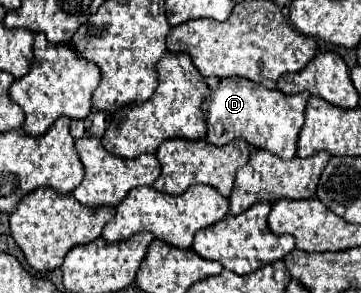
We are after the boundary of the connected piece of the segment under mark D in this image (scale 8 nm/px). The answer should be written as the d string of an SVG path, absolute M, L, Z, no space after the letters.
M223 79L205 101L205 139L211 145L227 145L229 141L245 139L251 147L267 149L281 159L293 159L297 153L299 131L305 123L307 99L307 93L285 95L279 89L265 89L249 79Z

